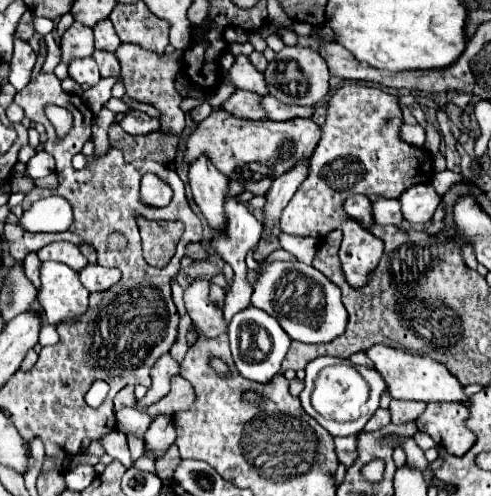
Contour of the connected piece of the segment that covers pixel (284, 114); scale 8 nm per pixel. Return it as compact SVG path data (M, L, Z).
M261 96L259 104L271 120L291 120L291 118L299 118L299 116L305 118L313 114L313 108L309 106L285 106L277 98L271 98L271 96Z

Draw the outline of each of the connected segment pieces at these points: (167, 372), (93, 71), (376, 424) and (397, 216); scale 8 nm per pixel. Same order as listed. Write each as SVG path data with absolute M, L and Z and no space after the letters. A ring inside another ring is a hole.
M163 354L163 358L159 358L159 362L151 370L153 386L149 388L147 396L141 402L137 402L137 410L145 410L149 404L161 400L169 392L169 380L171 380L171 376L175 376L177 372L179 372L177 362L169 354Z
M89 56L89 58L75 58L69 64L69 76L79 82L79 84L89 84L95 86L101 80L97 62Z
M379 408L371 418L369 418L369 422L365 424L365 430L379 430L379 428L383 428L383 426L387 426L391 422L391 414L389 414L389 410L387 408Z
M387 198L373 202L373 216L375 216L377 224L401 226L403 224L401 202L399 200L387 200Z

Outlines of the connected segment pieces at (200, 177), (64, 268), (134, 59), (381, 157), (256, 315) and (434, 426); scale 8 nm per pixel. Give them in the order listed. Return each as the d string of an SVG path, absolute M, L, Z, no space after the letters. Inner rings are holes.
M199 156L195 162L189 164L189 186L193 198L213 230L223 228L223 220L225 220L223 196L227 192L227 182L229 182L227 176L223 176L207 160L207 156Z
M41 262L41 288L37 294L45 310L47 324L57 326L61 320L77 318L87 310L87 288L79 282L79 274L63 262Z
M119 44L115 56L119 58L121 64L121 80L125 84L125 90L129 98L141 102L141 104L151 104L153 108L159 110L159 122L161 122L161 132L169 136L181 136L185 130L185 114L181 110L181 100L183 96L175 90L175 76L183 66L183 50L175 50L173 54L157 54L151 50L145 50L137 44Z
M357 82L341 86L329 100L327 122L321 128L323 136L311 156L309 174L301 182L299 190L295 192L295 196L291 198L291 202L285 206L281 214L281 232L287 232L291 236L323 236L325 232L331 232L337 228L343 230L343 249L339 251L339 258L345 278L353 286L363 286L363 282L367 282L369 272L379 264L379 258L383 254L383 242L371 232L357 226L357 222L345 214L343 202L349 196L357 196L357 194L363 194L363 196L383 194L389 198L399 198L399 194L403 194L405 188L427 182L431 180L431 174L433 174L431 156L423 148L415 148L407 144L405 140L401 140L399 126L403 126L399 96L387 94L375 86L365 86Z
M249 304L247 308L243 308L241 312L237 312L233 316L233 320L229 322L229 340L231 340L231 352L233 352L233 360L241 372L243 378L249 378L249 380L255 380L255 382L269 382L277 372L279 372L279 366L289 350L289 344L291 344L291 338L289 334L279 326L279 322L275 318L271 318L265 310L261 308L255 308L253 304ZM259 330L265 330L269 340L271 340L271 350L265 354L259 350L255 338L257 338L257 332Z
M431 402L415 422L421 432L427 430L427 434L435 440L437 446L445 448L453 456L463 456L475 444L475 434L467 430L465 418L467 418L467 406L463 402Z

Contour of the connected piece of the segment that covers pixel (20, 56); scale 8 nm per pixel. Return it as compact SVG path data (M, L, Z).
M14 39L13 60L11 60L11 74L9 82L15 86L15 90L23 90L31 80L31 68L37 60L37 54L27 41Z

